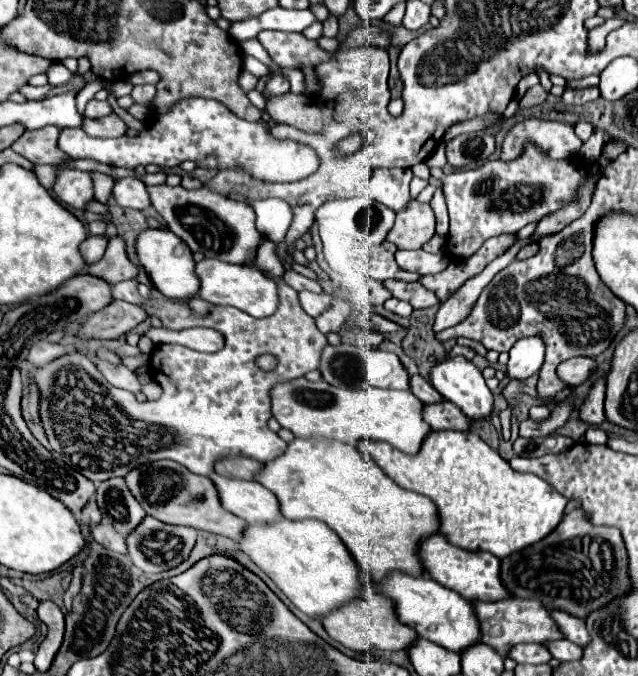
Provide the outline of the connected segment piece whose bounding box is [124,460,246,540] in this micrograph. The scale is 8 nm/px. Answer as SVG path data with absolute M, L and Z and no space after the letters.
M156 460L152 464L142 464L124 476L132 496L140 502L148 516L174 526L190 526L196 530L206 530L232 540L240 540L246 524L222 508L218 492L206 476L196 476L188 472L182 464L172 460Z

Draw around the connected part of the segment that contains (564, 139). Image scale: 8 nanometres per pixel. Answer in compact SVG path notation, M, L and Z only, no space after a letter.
M528 118L510 128L502 142L502 160L514 160L522 154L522 144L526 140L536 142L550 158L564 160L572 158L582 146L580 138L574 134L570 124L552 122L552 120L536 120Z

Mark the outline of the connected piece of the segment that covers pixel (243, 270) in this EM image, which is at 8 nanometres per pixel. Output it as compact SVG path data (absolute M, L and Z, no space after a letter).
M204 258L204 260L196 262L196 276L200 278L200 290L196 294L196 298L200 298L200 300L206 300L206 302L218 304L218 306L220 304L234 306L256 318L266 318L276 312L276 306L278 306L276 282L256 268L242 266L242 264L236 266L236 264L216 260L216 258Z

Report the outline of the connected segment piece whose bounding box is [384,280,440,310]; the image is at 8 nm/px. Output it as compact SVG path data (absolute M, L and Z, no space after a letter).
M388 280L384 282L386 288L392 292L394 298L410 302L414 310L422 310L422 308L432 308L436 304L440 304L440 300L436 298L434 292L426 290L420 282L400 282L400 280Z

